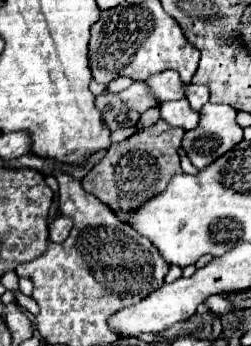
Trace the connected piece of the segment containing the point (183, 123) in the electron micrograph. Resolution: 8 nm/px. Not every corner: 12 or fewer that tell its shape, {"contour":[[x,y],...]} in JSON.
{"contour":[[186,98],[160,104],[160,118],[170,126],[192,130],[198,112]]}

